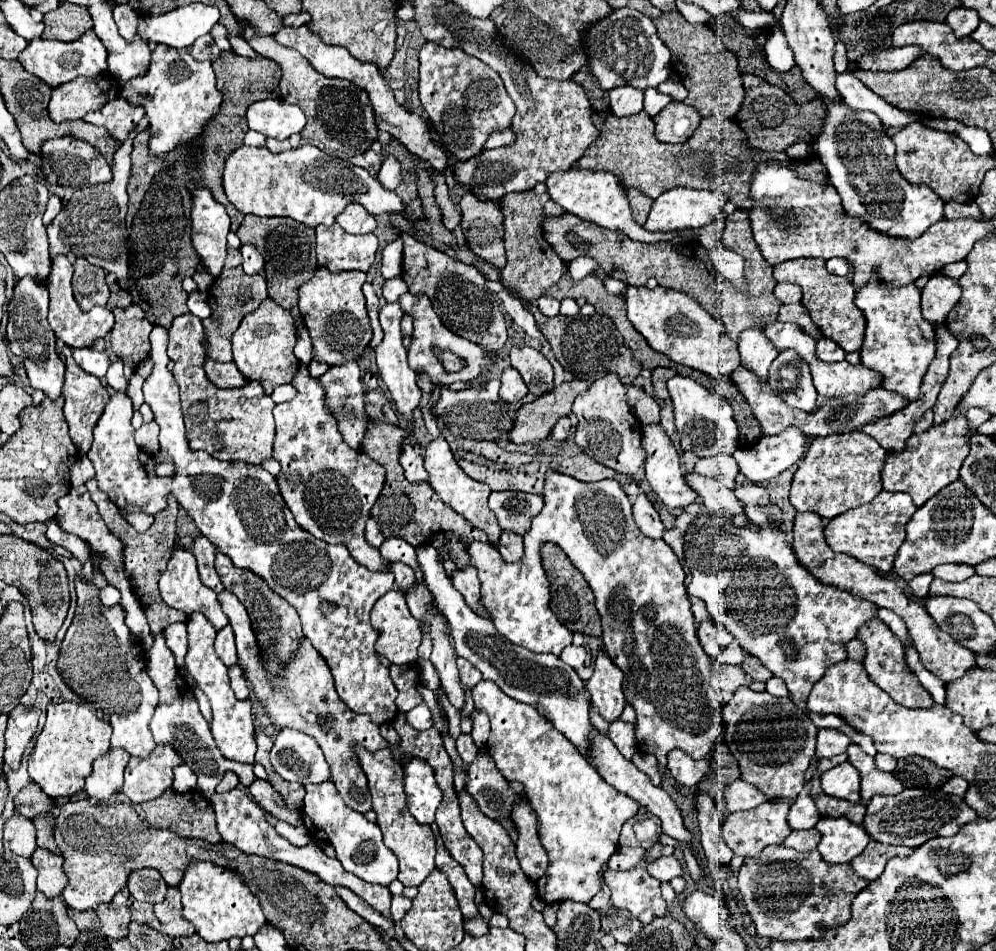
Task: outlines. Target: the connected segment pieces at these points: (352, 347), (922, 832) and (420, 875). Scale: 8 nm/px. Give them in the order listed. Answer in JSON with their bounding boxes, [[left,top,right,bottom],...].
[[297,267,371,365],[865,789,977,847],[355,747,435,887]]

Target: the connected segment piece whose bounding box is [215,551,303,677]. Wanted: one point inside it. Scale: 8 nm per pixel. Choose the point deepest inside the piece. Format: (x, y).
(276, 625)

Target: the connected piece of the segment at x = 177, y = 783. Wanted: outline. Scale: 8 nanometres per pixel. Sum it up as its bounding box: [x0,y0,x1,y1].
[173,763,197,793]

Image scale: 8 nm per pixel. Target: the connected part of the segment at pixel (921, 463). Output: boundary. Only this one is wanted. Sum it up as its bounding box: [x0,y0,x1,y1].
[883,415,971,507]

